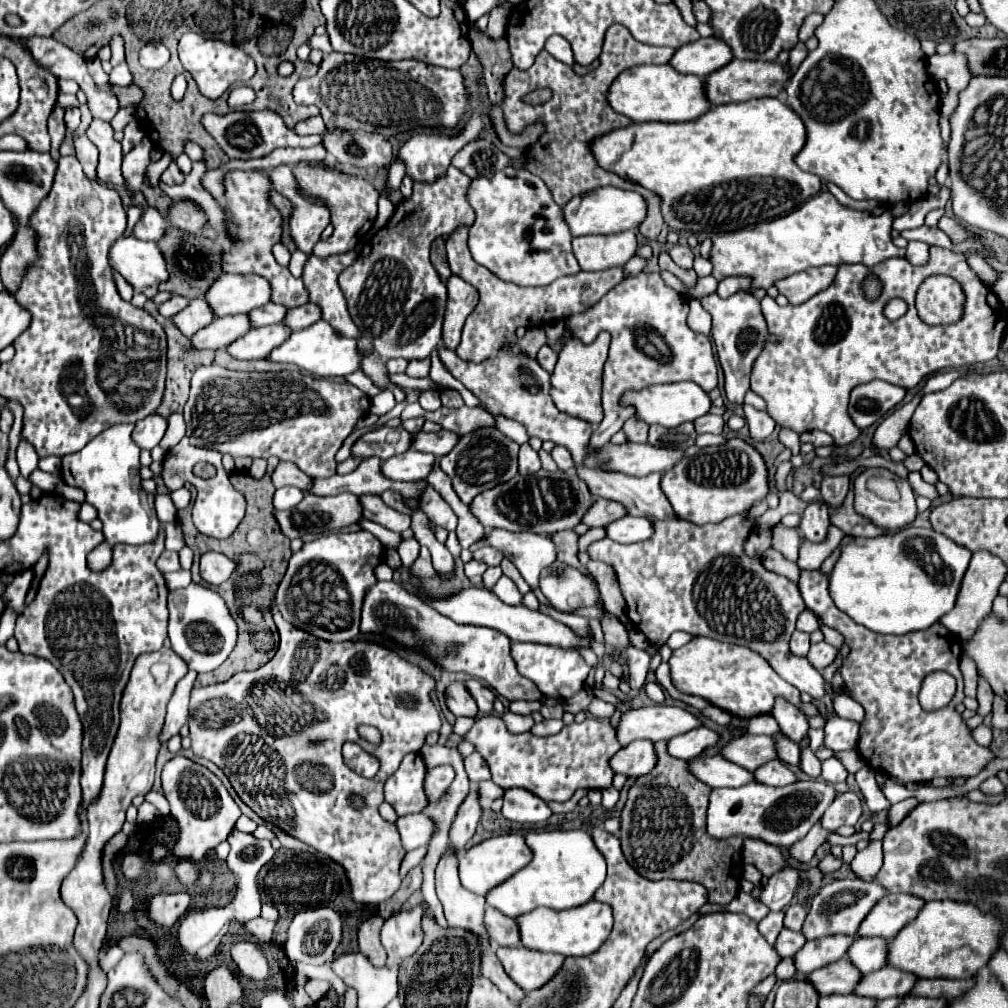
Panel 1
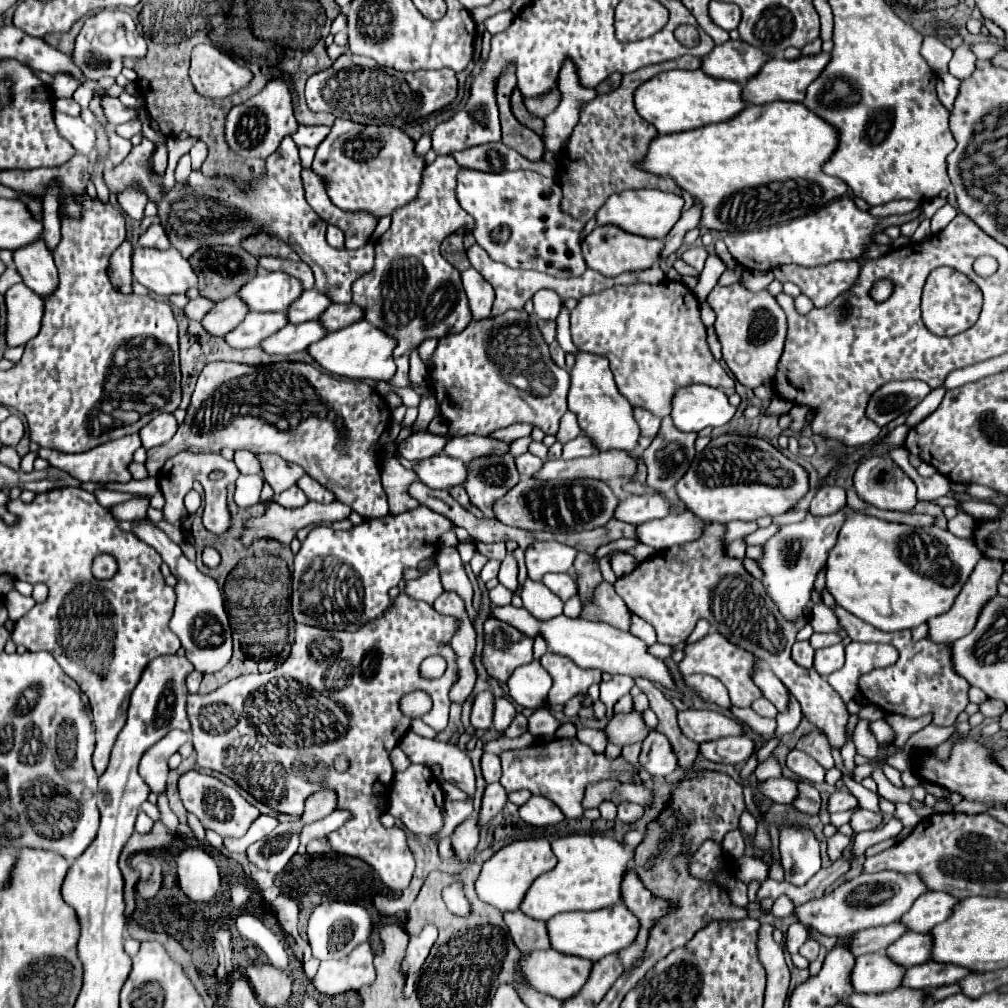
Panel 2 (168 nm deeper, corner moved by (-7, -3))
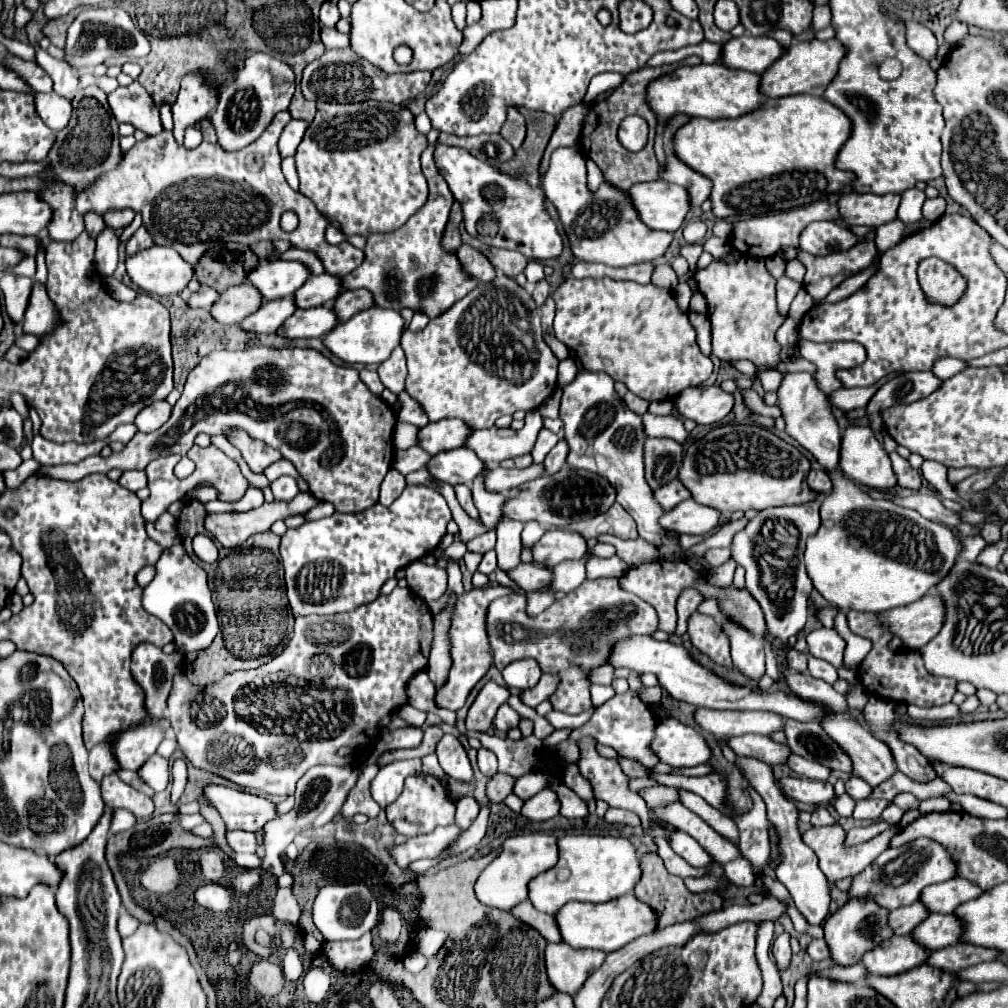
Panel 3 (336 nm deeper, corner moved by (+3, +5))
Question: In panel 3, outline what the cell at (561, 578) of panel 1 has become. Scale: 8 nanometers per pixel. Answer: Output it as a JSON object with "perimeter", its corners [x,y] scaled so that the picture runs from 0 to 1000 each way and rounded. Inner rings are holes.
{"perimeter":[[[516,560],[516,562],[508,563],[508,567],[502,567],[502,569],[520,587],[534,585],[548,575],[548,565],[538,563],[534,560]]]}

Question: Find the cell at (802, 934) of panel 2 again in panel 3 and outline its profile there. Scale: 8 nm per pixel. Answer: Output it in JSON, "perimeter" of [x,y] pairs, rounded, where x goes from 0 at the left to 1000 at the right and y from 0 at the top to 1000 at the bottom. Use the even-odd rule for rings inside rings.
{"perimeter":[[[782,925],[774,927],[774,929],[768,933],[768,937],[766,937],[766,946],[768,946],[768,952],[770,952],[772,962],[780,962],[782,956],[784,956],[784,948],[786,948],[786,944],[784,944],[784,927],[782,927]]]}

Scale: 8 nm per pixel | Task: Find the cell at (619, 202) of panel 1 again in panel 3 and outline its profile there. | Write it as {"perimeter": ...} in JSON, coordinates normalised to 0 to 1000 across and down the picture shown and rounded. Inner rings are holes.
{"perimeter":[[[651,179],[631,182],[623,192],[637,220],[649,228],[671,230],[685,208],[681,187],[675,187],[669,181]]]}

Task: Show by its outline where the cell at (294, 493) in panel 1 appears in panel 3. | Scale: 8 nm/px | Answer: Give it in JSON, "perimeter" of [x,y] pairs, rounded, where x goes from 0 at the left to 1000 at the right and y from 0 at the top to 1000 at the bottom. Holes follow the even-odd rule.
{"perimeter":[[[278,472],[276,476],[272,476],[268,480],[268,484],[270,484],[274,496],[290,496],[298,488],[296,478],[290,472]]]}

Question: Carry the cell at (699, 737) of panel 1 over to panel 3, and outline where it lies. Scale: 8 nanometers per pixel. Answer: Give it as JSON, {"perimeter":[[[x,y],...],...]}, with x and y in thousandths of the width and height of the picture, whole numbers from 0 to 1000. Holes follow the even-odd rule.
{"perimeter":[[[750,728],[726,730],[722,734],[722,738],[730,748],[746,750],[760,758],[780,758],[786,748],[782,738],[768,736],[764,730],[750,730]]]}

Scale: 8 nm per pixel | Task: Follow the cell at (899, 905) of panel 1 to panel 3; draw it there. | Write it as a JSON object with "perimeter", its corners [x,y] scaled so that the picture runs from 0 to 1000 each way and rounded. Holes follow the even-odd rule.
{"perimeter":[[[944,871],[940,875],[933,875],[929,879],[921,879],[915,885],[915,895],[923,901],[923,905],[946,905],[952,897],[966,893],[974,887],[972,879],[964,877],[956,871]]]}

